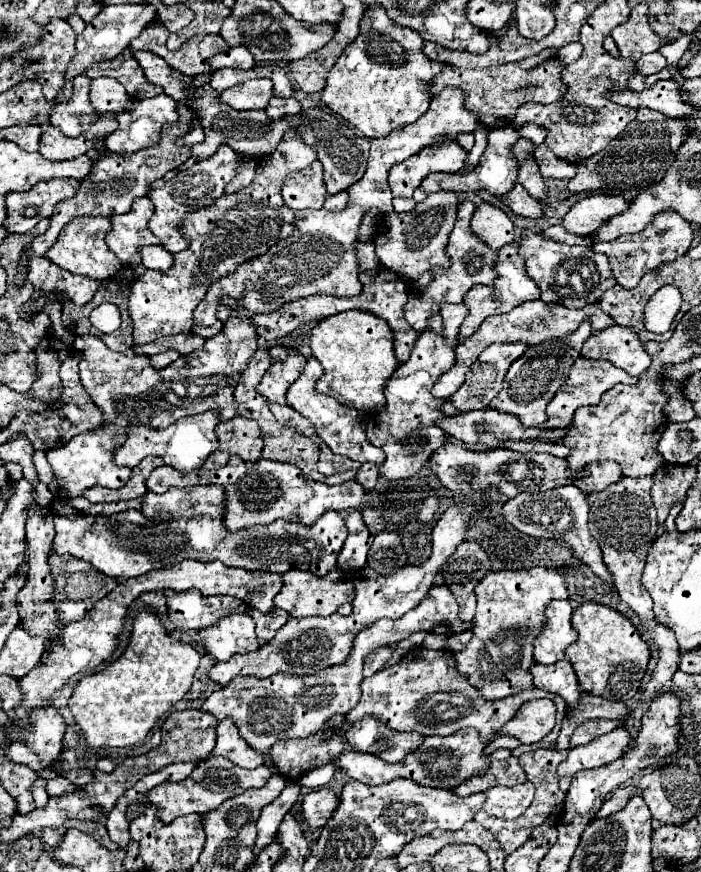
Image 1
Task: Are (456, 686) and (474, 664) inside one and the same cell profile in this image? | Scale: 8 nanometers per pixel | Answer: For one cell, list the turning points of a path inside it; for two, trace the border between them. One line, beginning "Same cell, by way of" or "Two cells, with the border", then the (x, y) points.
Two cells, with the border (452, 653), (453, 658), (456, 660), (456, 669), (462, 675), (467, 676), (467, 682), (470, 685), (476, 686), (483, 700), (489, 702), (496, 701)

